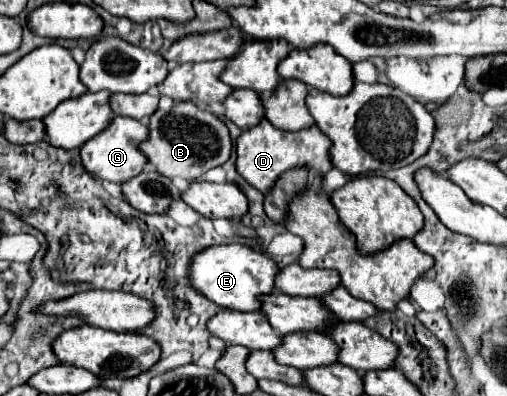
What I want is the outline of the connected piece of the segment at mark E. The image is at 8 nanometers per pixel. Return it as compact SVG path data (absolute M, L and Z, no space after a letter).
M238 242L204 248L196 252L188 264L188 280L196 292L222 308L240 312L254 312L260 308L258 296L274 290L276 272L278 266L266 254Z

